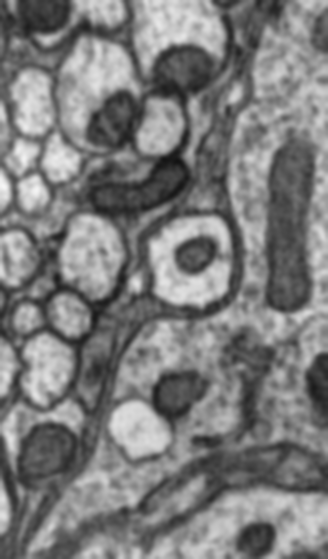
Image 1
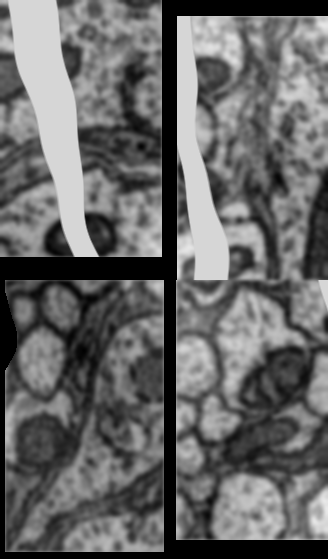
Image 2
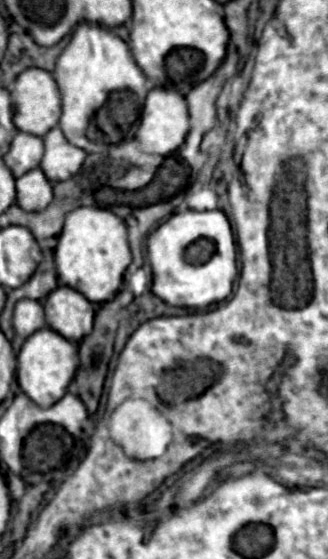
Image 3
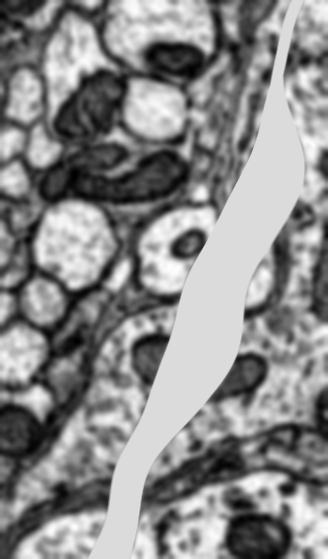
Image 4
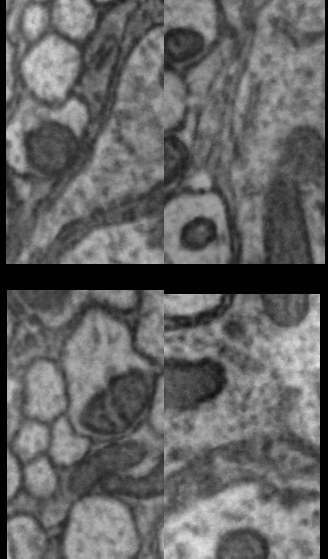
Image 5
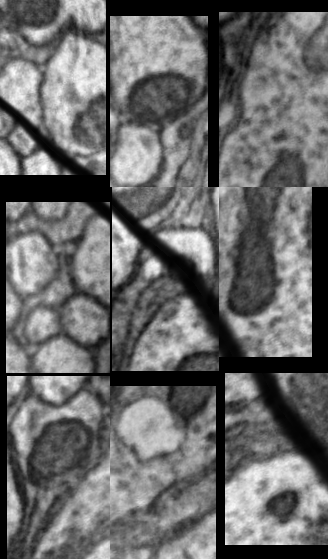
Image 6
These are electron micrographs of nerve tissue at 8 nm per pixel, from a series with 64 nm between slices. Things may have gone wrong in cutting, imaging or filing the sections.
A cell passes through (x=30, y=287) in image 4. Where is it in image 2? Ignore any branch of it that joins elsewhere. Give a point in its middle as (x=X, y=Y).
(x=61, y=306)

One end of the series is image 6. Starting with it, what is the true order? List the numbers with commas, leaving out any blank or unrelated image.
6, 1, 3, 2, 5, 4

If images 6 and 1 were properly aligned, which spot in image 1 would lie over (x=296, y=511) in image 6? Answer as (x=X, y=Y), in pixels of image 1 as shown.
(x=270, y=546)

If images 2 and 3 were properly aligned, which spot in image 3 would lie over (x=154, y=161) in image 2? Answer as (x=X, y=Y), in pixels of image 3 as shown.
(x=317, y=464)

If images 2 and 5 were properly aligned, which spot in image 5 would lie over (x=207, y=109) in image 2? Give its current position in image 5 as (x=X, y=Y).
(x=179, y=80)

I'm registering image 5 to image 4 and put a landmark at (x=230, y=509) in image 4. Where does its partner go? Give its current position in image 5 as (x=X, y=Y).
(x=216, y=521)

